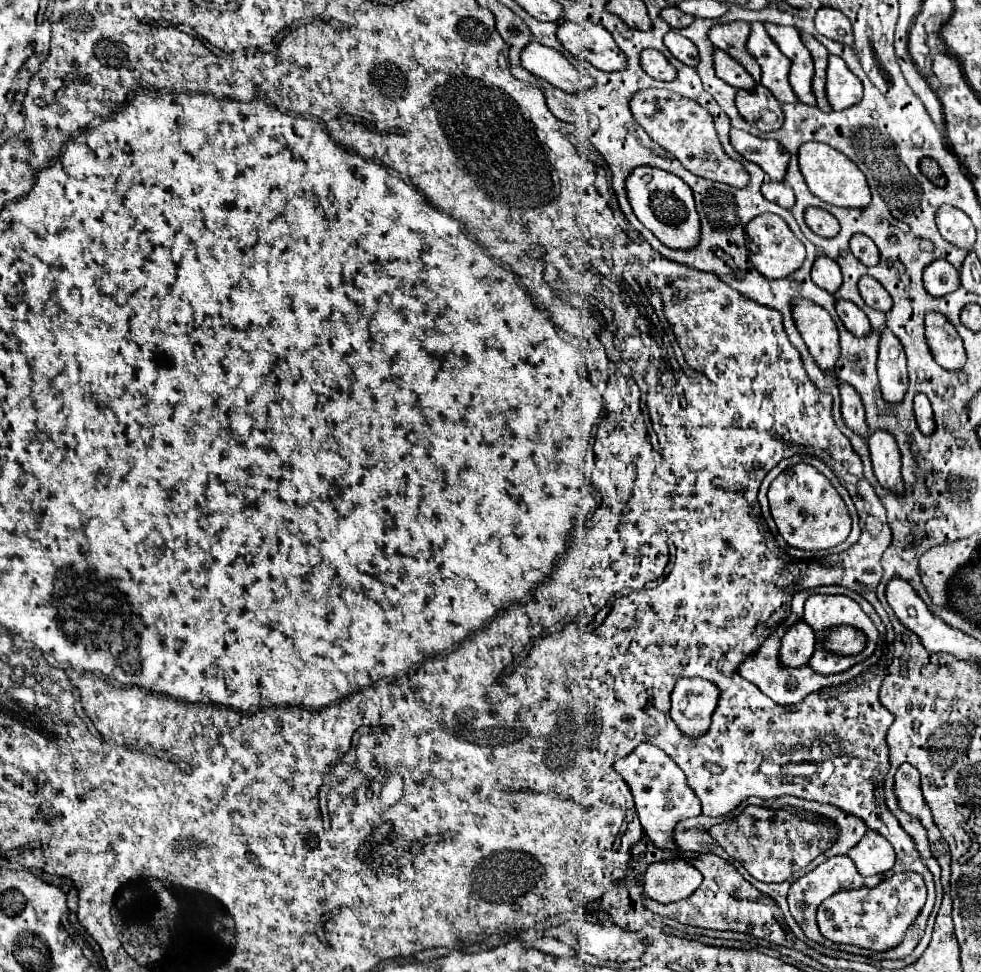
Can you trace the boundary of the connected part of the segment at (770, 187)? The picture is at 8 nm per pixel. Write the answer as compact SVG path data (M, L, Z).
M767 182L767 184L763 184L761 192L769 202L779 204L781 208L791 210L795 206L795 196L793 196L791 188L787 184L783 184L783 182Z

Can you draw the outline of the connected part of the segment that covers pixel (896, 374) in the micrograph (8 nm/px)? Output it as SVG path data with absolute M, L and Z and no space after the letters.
M883 330L881 342L879 342L879 382L881 382L881 394L887 404L899 404L905 398L909 376L907 376L907 360L901 342L889 332Z

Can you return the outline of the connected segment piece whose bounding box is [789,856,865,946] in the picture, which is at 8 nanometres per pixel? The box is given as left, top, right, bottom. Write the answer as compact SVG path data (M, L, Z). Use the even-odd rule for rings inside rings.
M833 856L833 858L827 858L823 864L819 864L815 870L811 870L809 874L797 878L791 888L789 888L789 908L791 908L791 914L795 918L795 922L801 926L801 930L805 932L807 938L819 942L825 946L827 938L819 932L819 926L817 926L817 920L815 920L815 914L817 914L817 908L823 900L827 900L829 896L833 896L835 892L841 892L841 890L851 890L851 888L861 888L865 886L865 878L861 874L857 874L857 868L853 864L853 860L849 856Z

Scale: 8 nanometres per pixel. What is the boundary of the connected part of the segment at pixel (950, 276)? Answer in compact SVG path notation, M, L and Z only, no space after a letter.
M935 260L925 268L923 284L931 296L939 298L959 288L959 272L947 260Z

